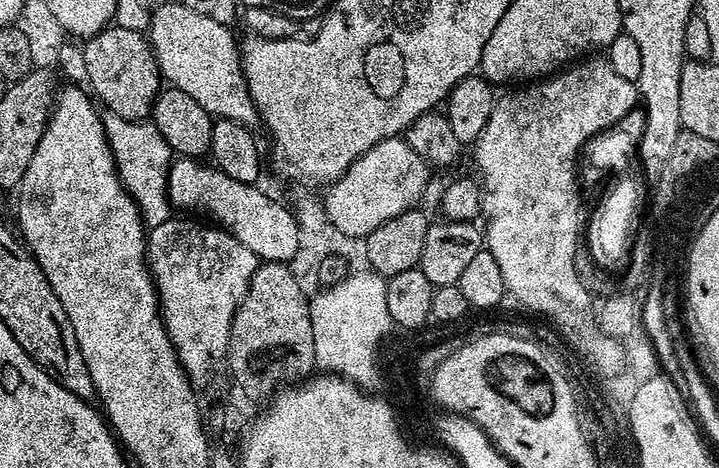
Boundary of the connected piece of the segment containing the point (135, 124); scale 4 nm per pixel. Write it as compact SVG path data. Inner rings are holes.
M108 114L103 117L104 133L108 135L108 145L112 151L112 158L116 163L116 172L124 183L124 191L131 196L134 203L140 207L140 214L148 228L158 226L170 219L170 205L168 203L168 167L172 165L174 153L166 138L158 134L158 130L150 122L127 120Z

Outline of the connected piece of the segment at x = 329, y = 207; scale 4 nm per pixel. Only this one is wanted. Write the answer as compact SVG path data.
M403 138L379 140L361 154L337 180L327 185L322 205L341 237L363 238L379 224L415 209L428 184L429 165Z

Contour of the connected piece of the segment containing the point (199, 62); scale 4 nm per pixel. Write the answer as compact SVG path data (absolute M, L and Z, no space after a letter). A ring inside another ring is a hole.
M172 2L154 8L146 36L152 45L156 67L171 87L190 94L214 118L252 126L257 123L258 113L244 81L238 40L232 37L232 30L227 24L206 18L206 14L198 14L198 10L190 10L190 6Z

